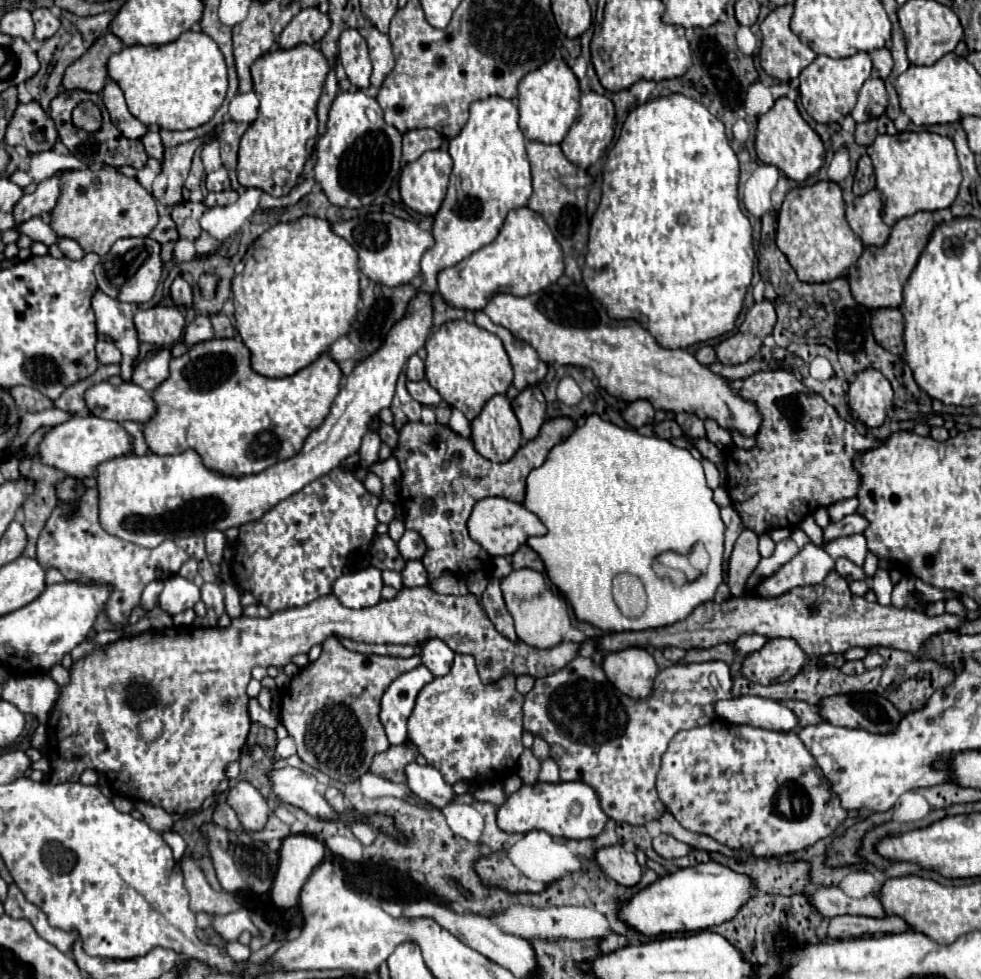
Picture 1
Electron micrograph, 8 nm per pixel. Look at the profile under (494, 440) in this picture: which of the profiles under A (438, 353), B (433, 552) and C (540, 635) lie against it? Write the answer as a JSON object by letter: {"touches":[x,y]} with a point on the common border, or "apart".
{"A":{"touches":[486,402]},"B":{"touches":[488,458]},"C":"apart"}

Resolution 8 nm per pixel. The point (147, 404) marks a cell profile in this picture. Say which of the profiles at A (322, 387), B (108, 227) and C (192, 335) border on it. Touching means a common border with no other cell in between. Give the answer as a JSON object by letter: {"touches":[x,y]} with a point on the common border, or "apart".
{"A":{"touches":[154,409]},"B":"apart","C":"apart"}

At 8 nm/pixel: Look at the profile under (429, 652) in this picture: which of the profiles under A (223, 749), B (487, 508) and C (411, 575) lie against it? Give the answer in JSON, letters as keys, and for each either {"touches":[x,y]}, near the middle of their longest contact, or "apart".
{"A":{"touches":[441,640]},"B":"apart","C":"apart"}

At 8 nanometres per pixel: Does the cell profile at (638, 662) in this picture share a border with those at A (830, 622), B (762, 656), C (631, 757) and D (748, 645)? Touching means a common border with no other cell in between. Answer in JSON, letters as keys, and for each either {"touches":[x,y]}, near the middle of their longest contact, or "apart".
{"A":{"touches":[629,646]},"B":"apart","C":{"touches":[619,690]},"D":"apart"}

